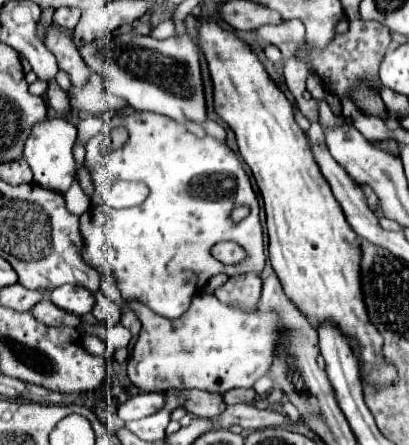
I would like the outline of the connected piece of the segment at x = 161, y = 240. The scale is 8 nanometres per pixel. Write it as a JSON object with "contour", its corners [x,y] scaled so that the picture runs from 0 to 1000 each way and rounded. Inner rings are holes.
{"contour":[[[315,247],[306,265],[276,265],[281,283],[301,283],[315,297],[311,319],[296,333],[262,333],[247,337],[252,319],[267,319],[262,297],[247,297],[242,306],[222,310],[208,328],[213,351],[208,369],[222,382],[227,409],[232,409],[232,436],[222,445],[222,476],[242,485],[247,476],[247,427],[271,418],[286,404],[335,404],[364,418],[364,445],[335,463],[335,467],[301,467],[281,472],[271,467],[271,481],[252,481],[257,494],[257,580],[276,598],[286,629],[291,629],[291,652],[306,674],[340,674],[359,683],[374,701],[423,719],[438,715],[457,701],[467,670],[496,652],[496,638],[511,634],[511,625],[531,616],[555,616],[560,625],[570,620],[594,620],[594,616],[638,616],[648,598],[648,571],[643,571],[643,521],[638,521],[638,499],[633,499],[633,454],[628,436],[614,422],[614,404],[604,387],[594,382],[589,360],[579,346],[545,319],[501,306],[482,310],[467,297],[452,292],[447,279],[418,270],[413,261],[399,256],[374,256],[374,252],[340,252],[340,247]],[[575,458],[604,458],[609,481],[589,499],[570,499],[560,490],[565,472]],[[545,539],[570,539],[589,548],[604,562],[604,584],[594,584],[579,598],[550,598],[531,589],[516,575],[516,557],[526,544]]]}

